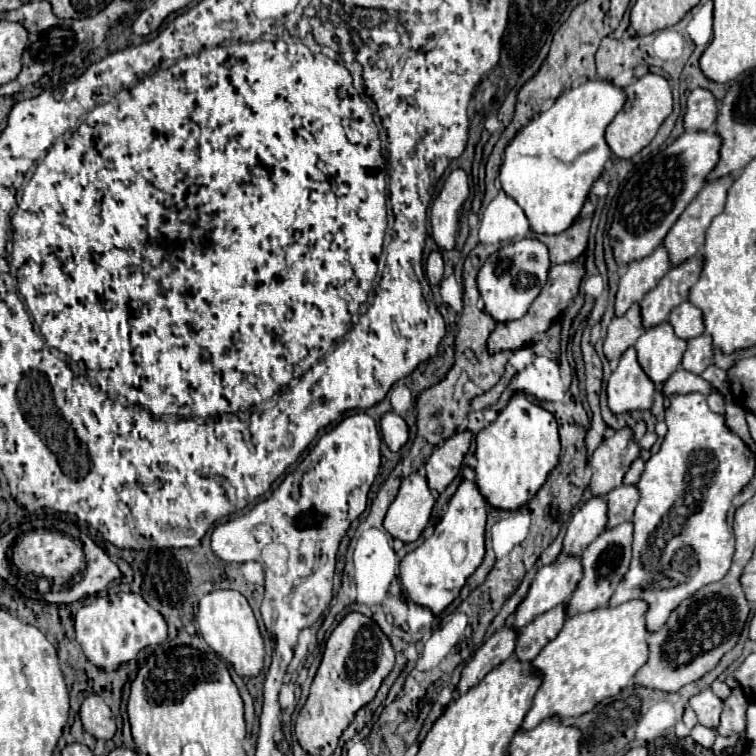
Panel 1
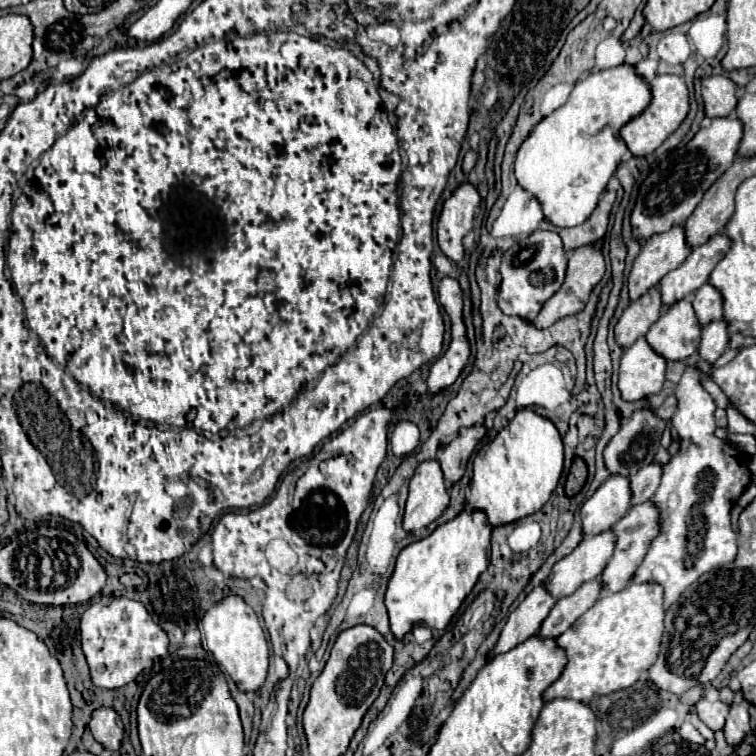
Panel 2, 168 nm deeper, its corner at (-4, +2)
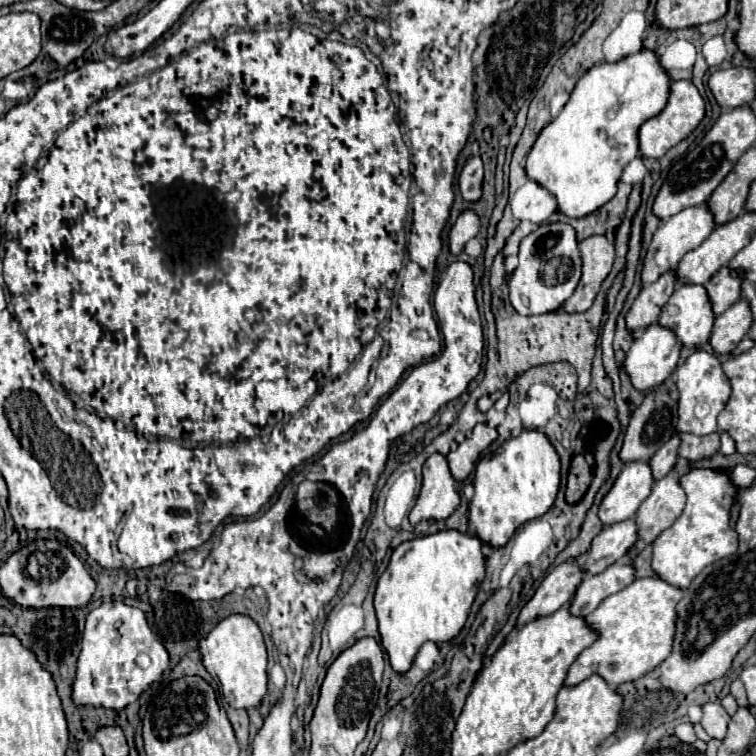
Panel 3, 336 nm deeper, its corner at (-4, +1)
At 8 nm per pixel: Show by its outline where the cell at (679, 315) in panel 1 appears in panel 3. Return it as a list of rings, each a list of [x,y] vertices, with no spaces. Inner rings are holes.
[[[721,267],[717,271],[717,275],[713,275],[709,279],[705,283],[705,289],[707,289],[709,303],[711,303],[715,315],[721,315],[725,309],[729,309],[741,297],[741,283],[737,277],[729,275],[727,267]]]

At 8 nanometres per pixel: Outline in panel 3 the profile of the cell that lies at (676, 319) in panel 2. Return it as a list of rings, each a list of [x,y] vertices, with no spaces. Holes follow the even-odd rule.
[[[679,285],[661,311],[659,325],[671,327],[685,347],[701,347],[709,341],[715,315],[703,285]]]

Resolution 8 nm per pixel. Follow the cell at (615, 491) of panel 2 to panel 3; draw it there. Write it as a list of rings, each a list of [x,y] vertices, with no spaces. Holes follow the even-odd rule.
[[[643,461],[625,463],[617,481],[613,483],[613,487],[599,505],[597,515],[601,523],[611,525],[631,519],[639,509],[639,505],[651,493],[651,487],[653,487],[653,475],[647,463]]]

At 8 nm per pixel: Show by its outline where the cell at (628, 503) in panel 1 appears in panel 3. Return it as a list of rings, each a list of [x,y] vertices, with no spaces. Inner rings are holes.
[[[673,435],[649,461],[649,467],[653,471],[653,479],[659,481],[663,479],[675,465],[675,457],[677,457],[677,447],[679,447],[679,439],[677,435]]]

